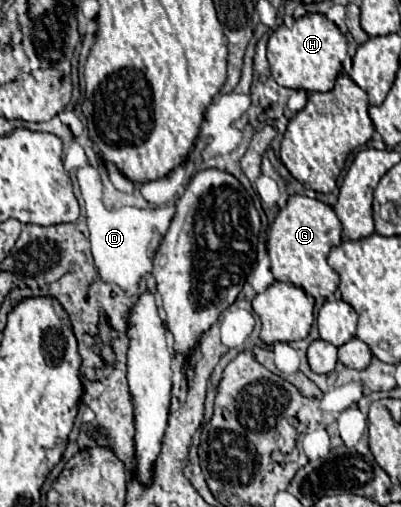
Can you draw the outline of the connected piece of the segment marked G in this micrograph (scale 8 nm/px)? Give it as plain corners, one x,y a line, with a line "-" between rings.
291,196
269,230
267,252
271,258
271,274
279,282
303,288
313,298
329,298
339,286
337,272
327,264
329,252
337,244
341,244
341,222
333,208
315,198

